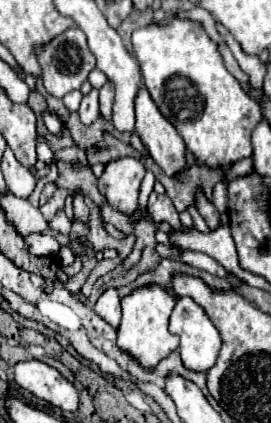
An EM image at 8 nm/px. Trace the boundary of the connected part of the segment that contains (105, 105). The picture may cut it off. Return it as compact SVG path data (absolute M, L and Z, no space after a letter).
M106 82L100 88L100 112L102 112L102 118L106 118L106 120L110 120L110 114L112 114L114 94L116 94L116 90L112 88L112 82Z

